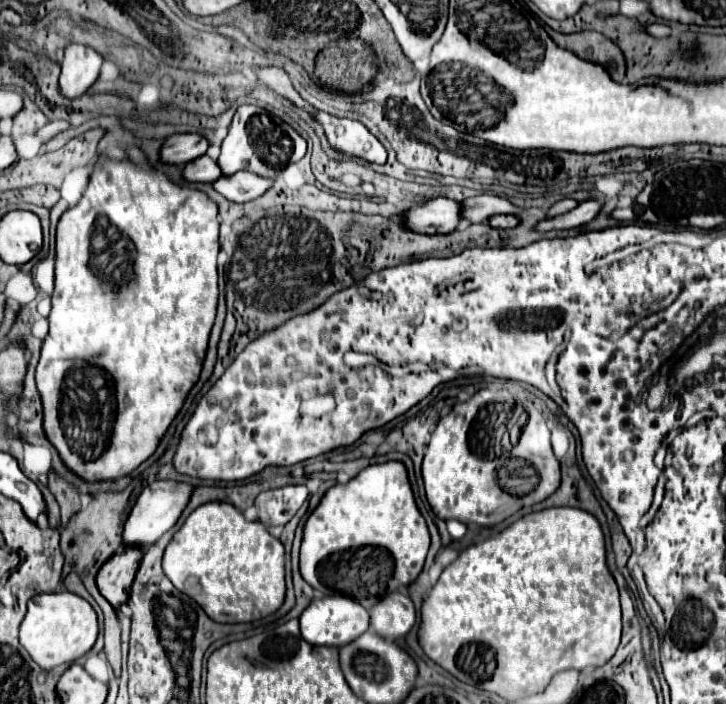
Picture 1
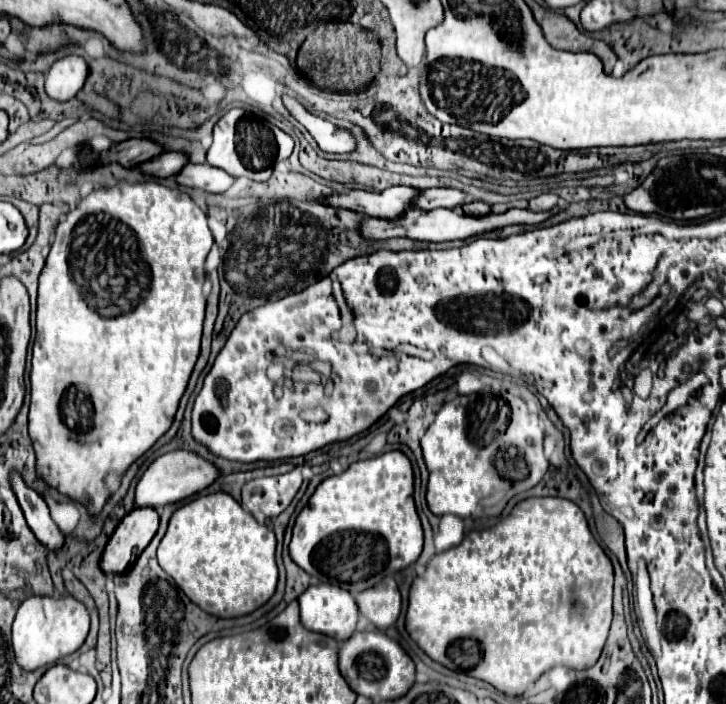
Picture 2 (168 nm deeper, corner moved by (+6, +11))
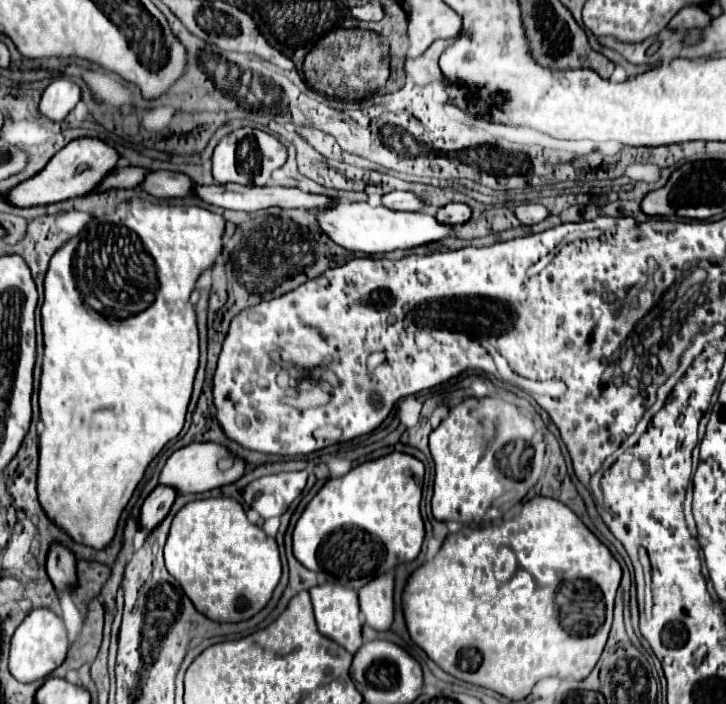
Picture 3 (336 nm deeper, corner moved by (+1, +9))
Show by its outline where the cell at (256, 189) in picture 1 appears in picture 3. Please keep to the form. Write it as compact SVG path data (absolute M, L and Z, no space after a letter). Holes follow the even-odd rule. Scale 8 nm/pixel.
M164 170L148 172L140 184L140 188L154 198L184 198L190 196L192 186L194 184L190 182L188 176Z

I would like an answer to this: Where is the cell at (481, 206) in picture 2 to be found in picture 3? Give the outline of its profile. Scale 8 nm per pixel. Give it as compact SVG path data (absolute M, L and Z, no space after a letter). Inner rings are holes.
M446 204L438 208L436 220L442 224L450 224L450 226L464 224L470 220L470 208L466 204Z

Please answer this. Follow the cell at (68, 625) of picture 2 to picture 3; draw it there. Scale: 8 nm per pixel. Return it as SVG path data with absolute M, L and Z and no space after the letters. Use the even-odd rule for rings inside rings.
M36 608L24 618L24 622L16 628L10 640L10 662L8 662L10 674L18 682L34 682L46 678L64 662L66 650L68 650L68 638L62 618L48 608Z

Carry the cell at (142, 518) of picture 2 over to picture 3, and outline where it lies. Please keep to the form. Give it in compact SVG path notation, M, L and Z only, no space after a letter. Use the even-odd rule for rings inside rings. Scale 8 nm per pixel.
M156 486L142 504L142 514L140 514L142 528L150 530L152 526L156 526L156 522L160 522L168 514L176 496L178 492L172 486Z

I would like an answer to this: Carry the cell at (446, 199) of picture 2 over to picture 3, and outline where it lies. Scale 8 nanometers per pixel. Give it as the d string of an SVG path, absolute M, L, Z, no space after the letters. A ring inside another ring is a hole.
M388 192L382 196L382 204L390 210L398 212L414 212L424 206L424 200L414 196L412 192Z

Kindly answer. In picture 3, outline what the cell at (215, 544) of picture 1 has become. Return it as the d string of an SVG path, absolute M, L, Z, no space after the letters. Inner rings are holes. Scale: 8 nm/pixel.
M224 496L188 502L174 516L164 560L196 610L216 622L242 622L258 614L272 598L282 570L276 540L248 522L240 502Z

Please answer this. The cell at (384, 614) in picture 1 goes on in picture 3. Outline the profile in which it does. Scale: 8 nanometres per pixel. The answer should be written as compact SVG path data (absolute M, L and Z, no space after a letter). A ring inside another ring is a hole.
M394 572L380 574L358 590L360 612L374 630L388 630L394 620Z

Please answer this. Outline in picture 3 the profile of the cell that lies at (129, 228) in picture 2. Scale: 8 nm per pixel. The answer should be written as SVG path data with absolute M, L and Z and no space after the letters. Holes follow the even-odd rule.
M134 198L122 202L104 220L92 220L76 238L66 242L50 260L50 268L44 280L44 306L41 309L44 328L44 364L40 380L40 418L44 422L44 432L40 434L40 464L38 464L38 496L46 516L74 542L90 546L94 550L104 550L118 528L118 520L128 500L132 498L138 482L142 480L148 464L158 456L158 452L180 434L184 426L186 408L192 394L192 382L198 368L198 330L196 314L190 304L190 294L198 276L214 264L222 252L222 234L226 220L200 206L158 206L148 200Z

